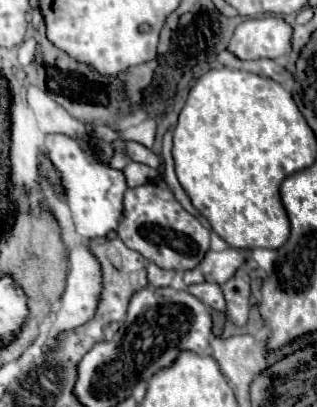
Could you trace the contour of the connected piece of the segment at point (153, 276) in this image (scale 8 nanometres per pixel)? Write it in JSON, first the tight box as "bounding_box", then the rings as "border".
{"bounding_box":[148,263,176,287],"border":[[[148,263],[148,281],[154,287],[168,287],[172,283],[174,275],[176,275],[176,271],[162,269],[162,267],[154,265],[154,263]]]}

